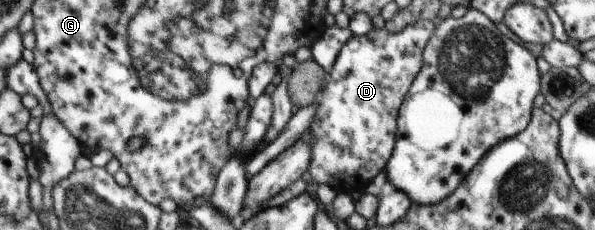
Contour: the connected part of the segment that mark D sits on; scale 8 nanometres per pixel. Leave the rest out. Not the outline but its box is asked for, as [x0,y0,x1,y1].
[308,19,435,193]

